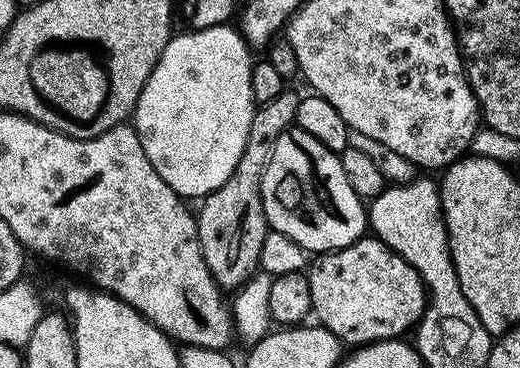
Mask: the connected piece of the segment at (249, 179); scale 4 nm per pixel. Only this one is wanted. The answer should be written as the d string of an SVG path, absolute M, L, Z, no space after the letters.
M286 87L280 95L276 95L276 99L268 99L268 103L258 105L252 115L252 127L248 127L244 155L240 155L236 171L232 171L232 175L228 175L228 179L220 183L216 191L201 198L202 210L196 213L200 247L204 251L204 263L208 263L208 271L212 271L218 281L218 288L223 291L237 290L259 272L260 247L264 247L268 232L262 202L264 171L276 147L276 139L280 139L280 135L284 135L284 131L295 124L299 100L299 94L294 94L290 87Z

